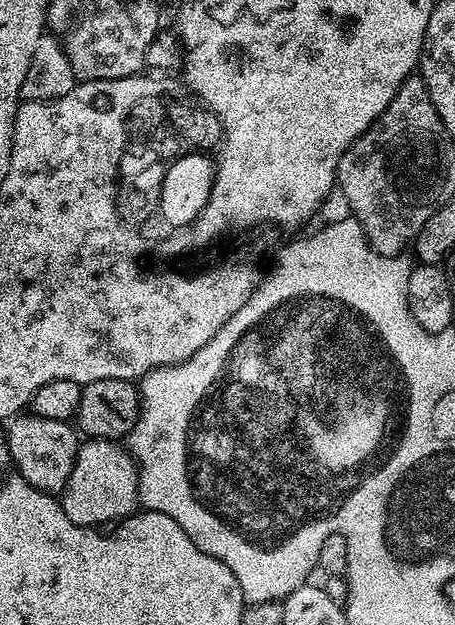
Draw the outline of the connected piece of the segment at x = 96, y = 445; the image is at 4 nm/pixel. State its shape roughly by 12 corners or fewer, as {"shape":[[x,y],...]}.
{"shape":[[109,438],[79,445],[62,510],[76,525],[139,509],[138,467]]}

